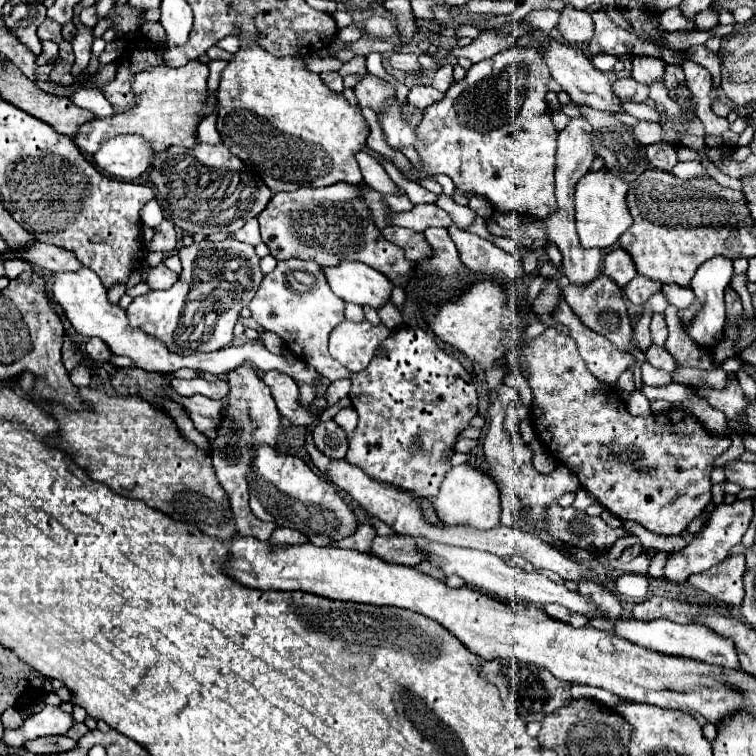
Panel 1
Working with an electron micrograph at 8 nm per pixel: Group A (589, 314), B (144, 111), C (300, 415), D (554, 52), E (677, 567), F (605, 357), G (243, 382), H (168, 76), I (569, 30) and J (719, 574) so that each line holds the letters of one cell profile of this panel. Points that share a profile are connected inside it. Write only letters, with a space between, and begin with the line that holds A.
A
B H
C
D
E
F
G
I
J

